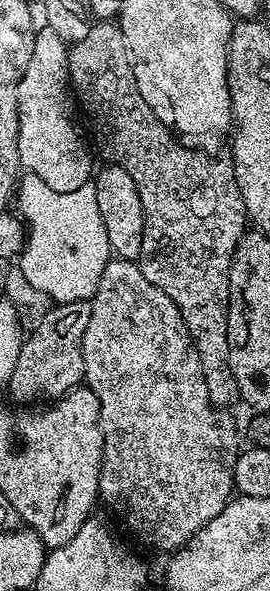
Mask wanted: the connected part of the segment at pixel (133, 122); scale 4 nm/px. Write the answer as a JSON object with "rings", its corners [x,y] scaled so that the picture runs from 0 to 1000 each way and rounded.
{"rings":[[[363,34],[344,39],[326,61],[315,61],[293,71],[270,73],[256,80],[259,86],[259,142],[267,147],[270,164],[281,168],[285,178],[319,191],[315,212],[333,212],[330,225],[341,228],[341,247],[367,262],[370,259],[393,266],[389,272],[415,281],[459,284],[459,291],[474,291],[474,298],[489,298],[489,305],[504,310],[504,325],[519,325],[519,345],[533,359],[533,393],[526,394],[526,411],[519,413],[519,433],[507,445],[519,460],[533,460],[533,469],[559,481],[578,481],[578,487],[593,487],[593,494],[607,494],[607,501],[622,501],[622,508],[637,508],[652,514],[652,521],[667,521],[667,535],[681,541],[681,548],[696,555],[696,562],[719,577],[726,596],[741,602],[741,616],[756,623],[756,650],[770,650],[770,677],[800,690],[852,690],[863,680],[885,679],[881,651],[874,650],[874,636],[859,629],[859,616],[852,614],[852,577],[844,575],[844,521],[852,519],[852,448],[859,447],[859,433],[874,426],[874,413],[896,404],[896,398],[919,387],[919,371],[911,354],[904,352],[904,338],[889,332],[889,318],[874,311],[874,298],[867,296],[867,276],[848,266],[807,267],[822,264],[781,264],[774,259],[719,252],[715,247],[689,245],[685,240],[663,237],[641,218],[626,212],[615,213],[593,201],[570,195],[570,186],[556,179],[541,179],[541,173],[526,168],[526,159],[511,154],[511,132],[496,127],[504,120],[500,107],[489,103],[485,93],[474,90],[452,68],[452,46],[422,34]]]}

